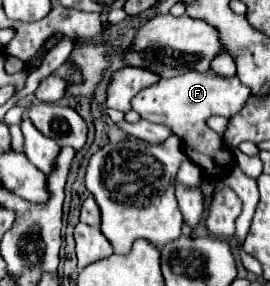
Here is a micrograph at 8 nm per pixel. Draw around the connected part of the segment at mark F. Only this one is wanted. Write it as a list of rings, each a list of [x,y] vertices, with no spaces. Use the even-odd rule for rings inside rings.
[[[213,71],[185,73],[181,77],[159,79],[151,87],[141,89],[133,97],[131,109],[137,111],[147,121],[157,121],[173,129],[173,135],[177,135],[183,141],[185,155],[197,167],[201,167],[207,179],[219,179],[233,169],[235,159],[233,153],[223,145],[223,137],[207,127],[207,119],[211,115],[237,113],[237,109],[243,107],[249,95],[251,89],[245,87],[237,77],[219,77]]]

